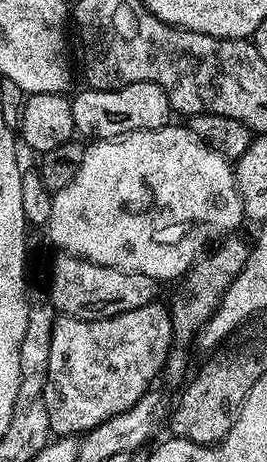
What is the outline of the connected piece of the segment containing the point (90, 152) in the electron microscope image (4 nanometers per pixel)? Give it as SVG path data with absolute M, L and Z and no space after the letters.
M171 122L162 128L141 128L135 132L125 132L114 136L111 140L96 140L87 145L82 152L82 161L77 161L74 177L68 182L66 188L60 189L52 196L48 230L50 230L50 240L58 247L58 250L65 250L71 256L79 256L108 268L121 268L124 272L144 274L156 282L163 282L162 280L174 280L177 276L178 279L185 277L186 273L194 267L196 258L201 257L211 247L210 236L218 232L217 226L214 225L214 215L217 212L223 212L226 215L227 229L225 231L227 233L234 234L239 231L238 223L244 220L244 211L242 196L238 192L237 182L234 181L234 168L231 161L216 154L216 150L206 145L190 127L182 125L181 128L177 122Z

